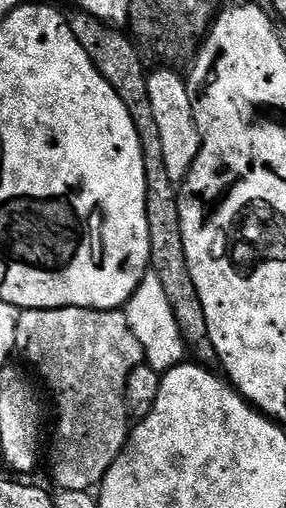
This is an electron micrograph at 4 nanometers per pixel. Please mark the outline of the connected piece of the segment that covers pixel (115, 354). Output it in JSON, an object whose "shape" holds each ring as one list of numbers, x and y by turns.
{"shape":[[67,307,66,309,27,309,20,314,17,321,17,345,25,352,25,361,45,380,45,385,51,392,57,393,57,434,53,437,53,481,58,490,89,491,100,486,105,478,105,472,115,463,115,459,125,450,125,442,129,440,131,432,131,418,127,411,125,392,127,391,127,375,135,371,145,361,145,352,135,339,135,331,131,331,131,323,127,323,121,309,80,309]]}

